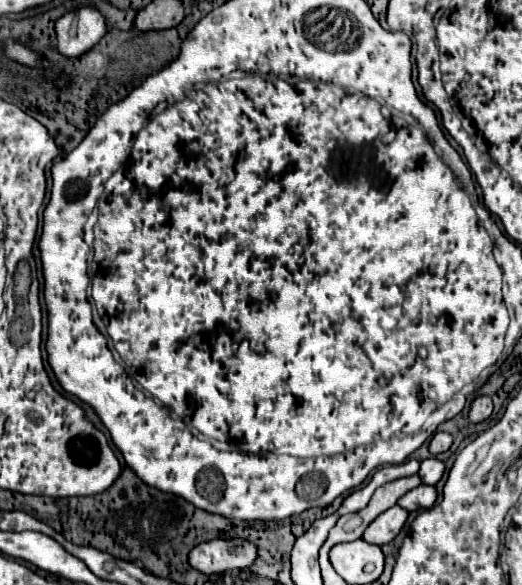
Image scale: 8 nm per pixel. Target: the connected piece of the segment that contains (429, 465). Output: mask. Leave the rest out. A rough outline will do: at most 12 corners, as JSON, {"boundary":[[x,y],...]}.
{"boundary":[[436,458],[420,462],[418,476],[424,484],[436,484],[444,464]]}

